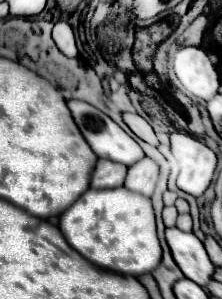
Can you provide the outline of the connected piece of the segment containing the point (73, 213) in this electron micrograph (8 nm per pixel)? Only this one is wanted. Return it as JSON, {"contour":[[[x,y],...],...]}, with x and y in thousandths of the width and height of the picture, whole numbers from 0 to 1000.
{"contour":[[[559,622],[514,635],[387,635],[270,722],[261,763],[342,843],[468,903],[586,916],[613,930],[685,910],[730,863],[676,662],[586,642]]]}

